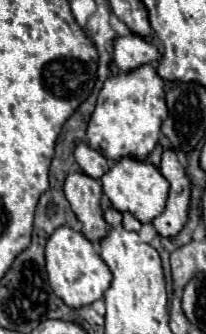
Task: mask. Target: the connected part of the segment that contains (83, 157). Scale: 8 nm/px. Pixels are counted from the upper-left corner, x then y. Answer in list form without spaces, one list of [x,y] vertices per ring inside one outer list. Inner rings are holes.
[[[79,143],[75,149],[75,159],[83,173],[87,173],[93,179],[99,179],[103,173],[107,173],[109,159],[103,157],[99,151],[95,151],[89,143]]]

